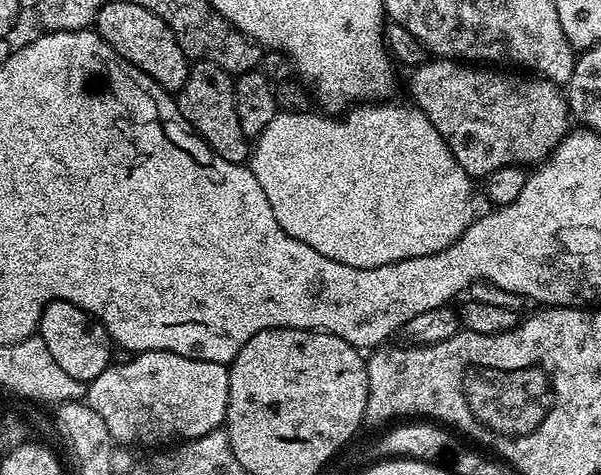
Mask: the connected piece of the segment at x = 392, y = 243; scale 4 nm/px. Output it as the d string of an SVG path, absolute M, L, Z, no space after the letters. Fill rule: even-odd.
M362 102L351 107L345 113L346 120L338 120L337 115L321 114L317 116L314 110L309 112L279 112L264 126L264 130L256 137L252 144L252 151L248 161L250 173L260 182L260 190L264 190L268 198L268 206L272 206L272 214L276 214L276 222L291 236L304 246L312 246L316 254L324 254L336 262L344 262L344 266L357 268L375 268L392 262L400 262L404 258L416 258L424 254L436 254L448 246L452 246L468 230L468 226L476 219L474 212L474 188L472 178L456 162L452 150L440 138L436 126L428 122L428 118L416 106L394 104L395 102Z

